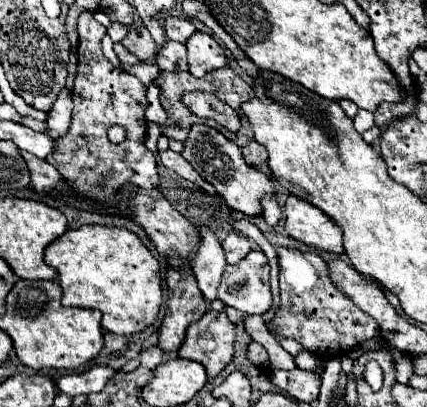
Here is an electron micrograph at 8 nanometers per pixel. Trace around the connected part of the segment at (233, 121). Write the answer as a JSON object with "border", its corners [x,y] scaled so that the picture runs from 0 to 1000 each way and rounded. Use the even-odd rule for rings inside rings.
{"border":[[[431,229],[426,253],[445,268],[445,278],[473,287],[473,292],[496,292],[529,312],[534,322],[553,327],[562,317],[562,287],[548,268],[539,268],[525,248],[515,248],[501,229]]]}

